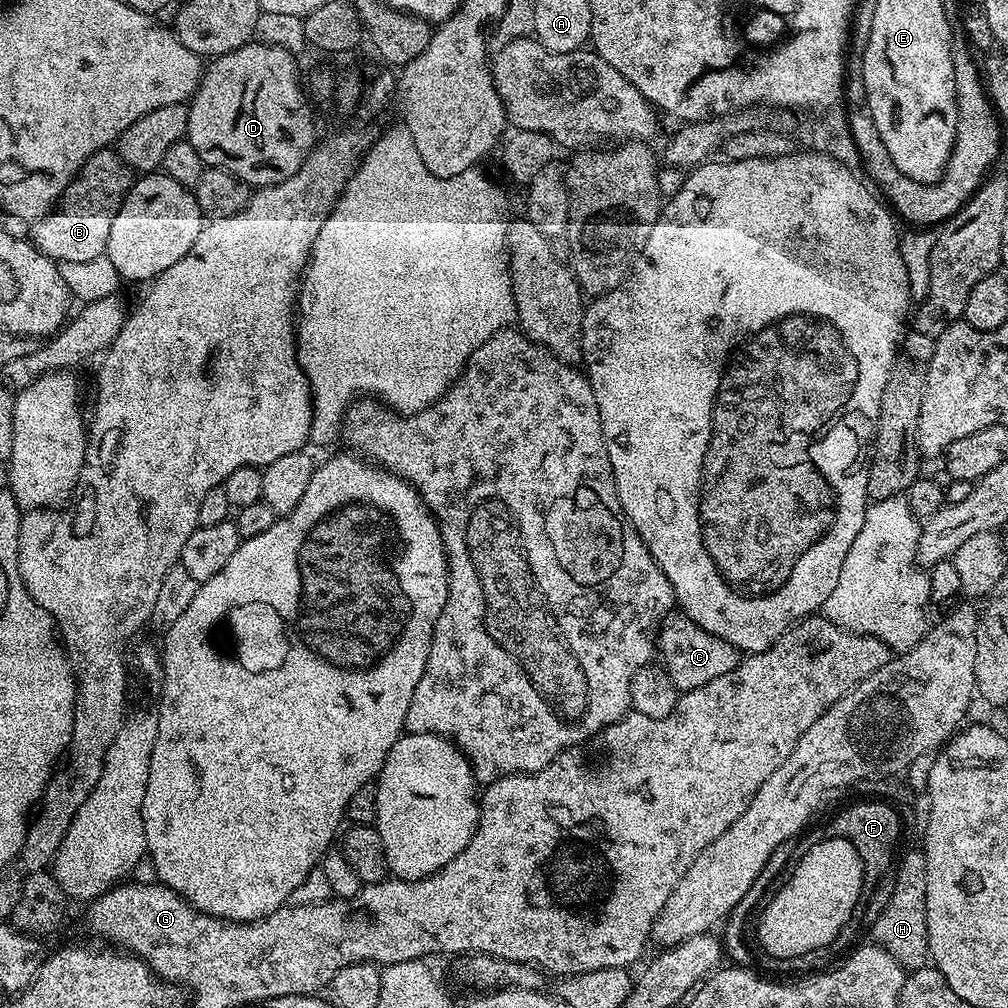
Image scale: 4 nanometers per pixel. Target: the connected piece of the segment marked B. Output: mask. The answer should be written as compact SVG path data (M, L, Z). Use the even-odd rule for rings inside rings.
M111 147L100 149L84 161L79 173L68 183L58 207L41 220L31 221L30 242L43 256L57 262L86 262L105 255L110 226L114 226L124 195L132 189L133 183L133 169L121 160L119 154Z

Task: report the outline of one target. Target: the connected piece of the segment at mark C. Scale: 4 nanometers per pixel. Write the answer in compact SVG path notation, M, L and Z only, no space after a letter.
M683 614L668 616L660 625L658 656L659 659L664 659L662 667L680 694L698 690L698 686L706 686L706 682L714 682L714 678L730 674L730 670L738 667L742 659L739 648L730 646L722 638L702 630L702 626L698 626L689 616Z

